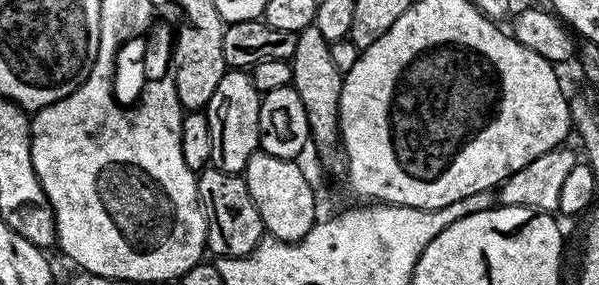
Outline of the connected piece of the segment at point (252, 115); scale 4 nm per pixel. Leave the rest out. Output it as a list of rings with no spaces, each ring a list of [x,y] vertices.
[[[244,69],[225,70],[214,97],[210,97],[206,114],[210,121],[211,166],[231,175],[240,175],[260,145],[260,101],[262,92]]]

